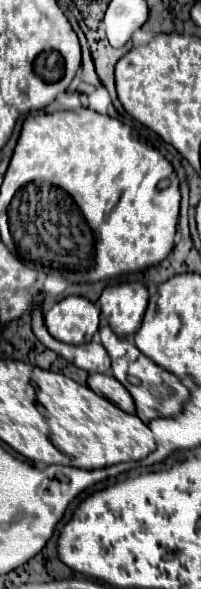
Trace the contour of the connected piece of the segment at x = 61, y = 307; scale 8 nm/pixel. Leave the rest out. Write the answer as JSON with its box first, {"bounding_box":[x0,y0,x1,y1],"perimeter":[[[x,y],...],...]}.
{"bounding_box":[45,297,99,343],"perimeter":[[[65,297],[45,313],[45,325],[63,343],[89,343],[99,329],[99,305],[85,297]]]}

